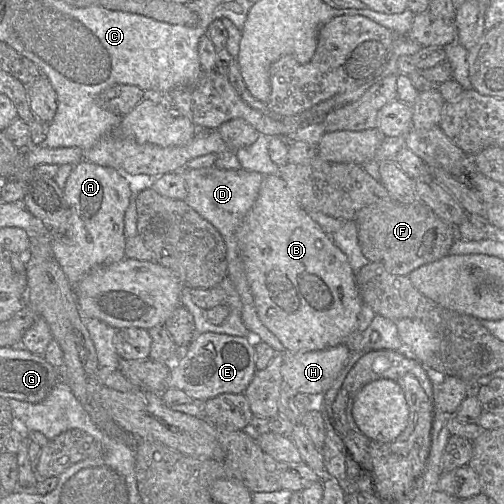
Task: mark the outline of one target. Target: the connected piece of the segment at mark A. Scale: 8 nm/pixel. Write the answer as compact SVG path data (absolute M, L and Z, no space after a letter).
M85 159L73 166L64 187L70 217L66 233L53 237L55 260L74 288L94 269L125 258L124 215L132 192L126 178L117 170Z

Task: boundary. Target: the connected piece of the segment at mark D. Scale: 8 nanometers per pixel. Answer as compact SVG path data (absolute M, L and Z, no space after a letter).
M215 165L208 168L183 168L182 172L187 185L185 202L202 217L211 222L221 233L227 247L228 277L233 282L242 302L242 321L250 335L256 335L269 344L276 352L285 353L281 341L262 323L255 308L254 298L247 282L241 250L236 233L244 217L255 203L264 175L259 172L219 169Z

